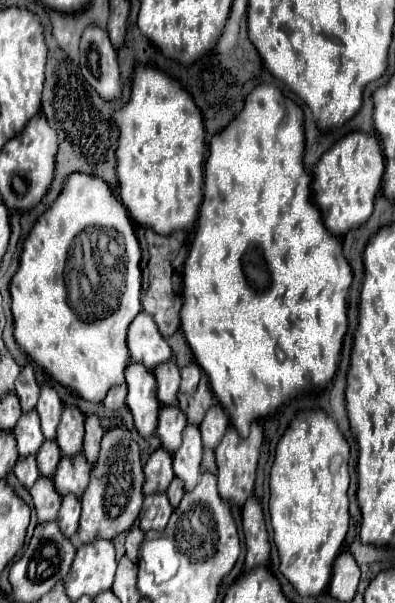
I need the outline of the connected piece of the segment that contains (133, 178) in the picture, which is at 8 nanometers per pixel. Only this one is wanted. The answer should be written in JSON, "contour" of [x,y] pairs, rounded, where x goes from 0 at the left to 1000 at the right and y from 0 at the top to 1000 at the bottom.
{"contour":[[[349,111],[334,131],[329,167],[289,187],[289,197],[304,211],[304,231],[294,247],[294,290],[304,300],[304,330],[324,347],[329,360],[380,376],[395,386],[430,383],[481,383],[501,367],[501,347],[511,340],[511,307],[516,307],[516,254],[522,231],[511,211],[511,187],[476,151],[456,144],[451,134],[425,128],[405,114]]]}

